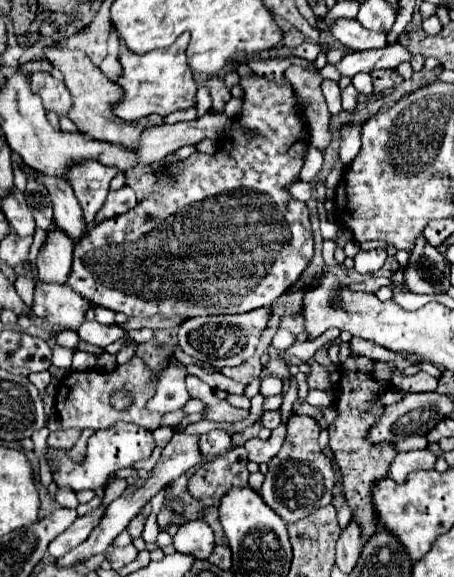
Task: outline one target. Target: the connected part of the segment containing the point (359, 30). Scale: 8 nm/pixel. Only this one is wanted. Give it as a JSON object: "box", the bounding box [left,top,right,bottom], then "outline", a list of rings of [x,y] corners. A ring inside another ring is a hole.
{"box":[317,17,387,51],"outline":[[[317,17],[319,29],[329,29],[345,47],[353,51],[367,51],[367,49],[379,49],[387,45],[387,33],[385,31],[367,31],[357,23],[357,19],[339,19],[333,29],[321,23],[321,17]]]}

